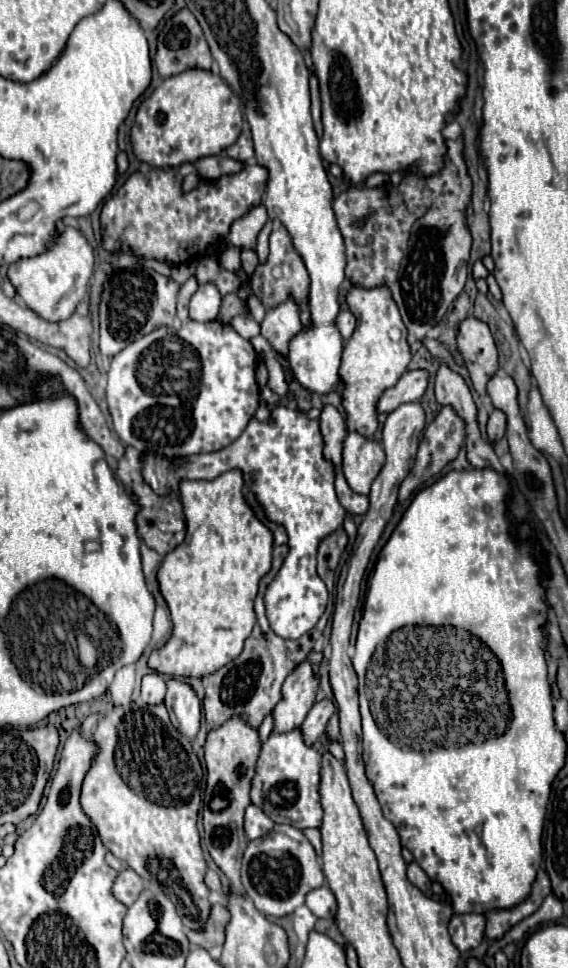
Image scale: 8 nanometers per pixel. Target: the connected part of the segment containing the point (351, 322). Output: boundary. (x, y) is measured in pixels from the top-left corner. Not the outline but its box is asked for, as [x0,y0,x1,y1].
[338,310,356,340]

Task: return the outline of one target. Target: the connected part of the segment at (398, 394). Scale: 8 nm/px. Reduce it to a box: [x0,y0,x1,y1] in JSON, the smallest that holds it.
[376,370,428,414]

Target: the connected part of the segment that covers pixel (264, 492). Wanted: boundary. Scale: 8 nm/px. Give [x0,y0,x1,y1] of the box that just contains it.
[212,406,344,638]

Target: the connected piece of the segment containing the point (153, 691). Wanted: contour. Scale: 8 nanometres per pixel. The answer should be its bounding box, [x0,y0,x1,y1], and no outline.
[141,672,166,706]

